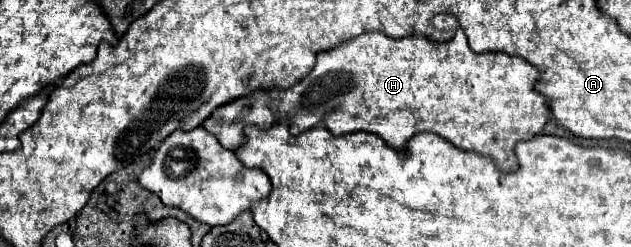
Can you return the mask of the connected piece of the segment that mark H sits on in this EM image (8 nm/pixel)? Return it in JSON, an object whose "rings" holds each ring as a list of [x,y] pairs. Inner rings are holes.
{"rings":[[[457,29],[455,37],[443,45],[431,45],[423,41],[423,37],[407,37],[403,41],[391,41],[381,33],[365,33],[355,37],[355,41],[347,41],[347,45],[339,45],[331,51],[323,51],[317,55],[317,63],[309,75],[297,81],[289,89],[255,89],[247,97],[233,99],[211,113],[203,121],[203,129],[219,139],[225,149],[239,149],[245,141],[245,127],[257,125],[259,129],[269,129],[273,119],[291,121],[291,129],[309,131],[317,123],[325,123],[335,136],[345,135],[351,131],[369,131],[379,135],[389,147],[397,151],[405,151],[403,147],[411,137],[423,131],[431,131],[453,143],[457,149],[475,151],[483,157],[489,157],[501,171],[511,173],[517,169],[515,145],[519,141],[527,141],[541,133],[543,125],[549,119],[547,105],[543,97],[533,89],[537,81],[537,69],[521,57],[511,57],[503,53],[471,53],[467,49],[467,37],[461,29]]]}

